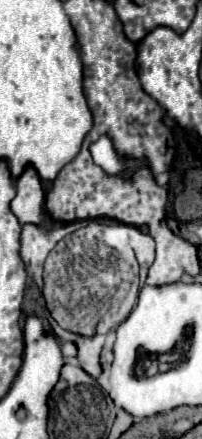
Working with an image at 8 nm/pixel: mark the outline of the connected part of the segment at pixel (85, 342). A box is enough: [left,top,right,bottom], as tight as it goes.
[63,333,105,377]

